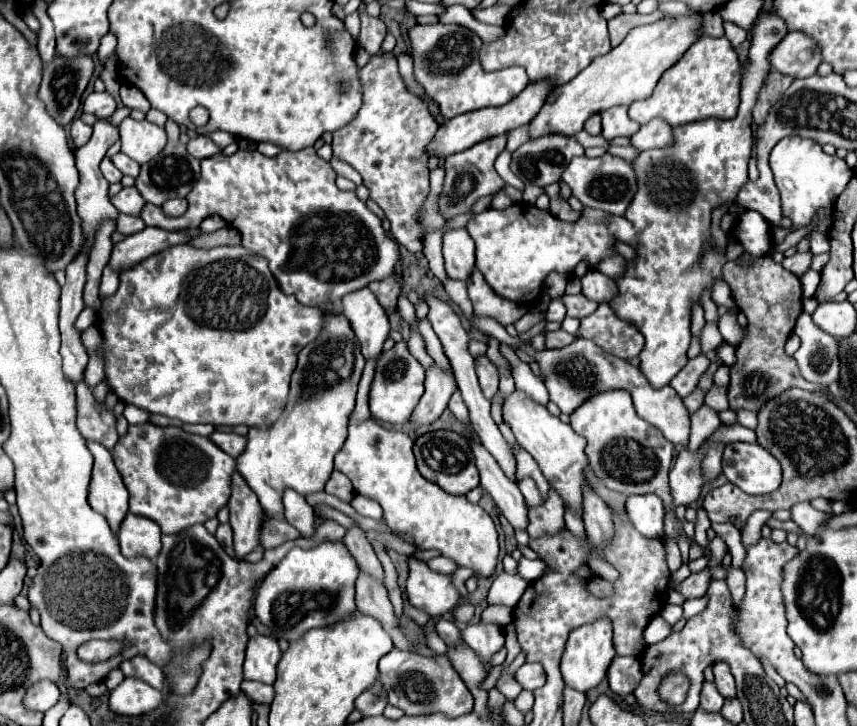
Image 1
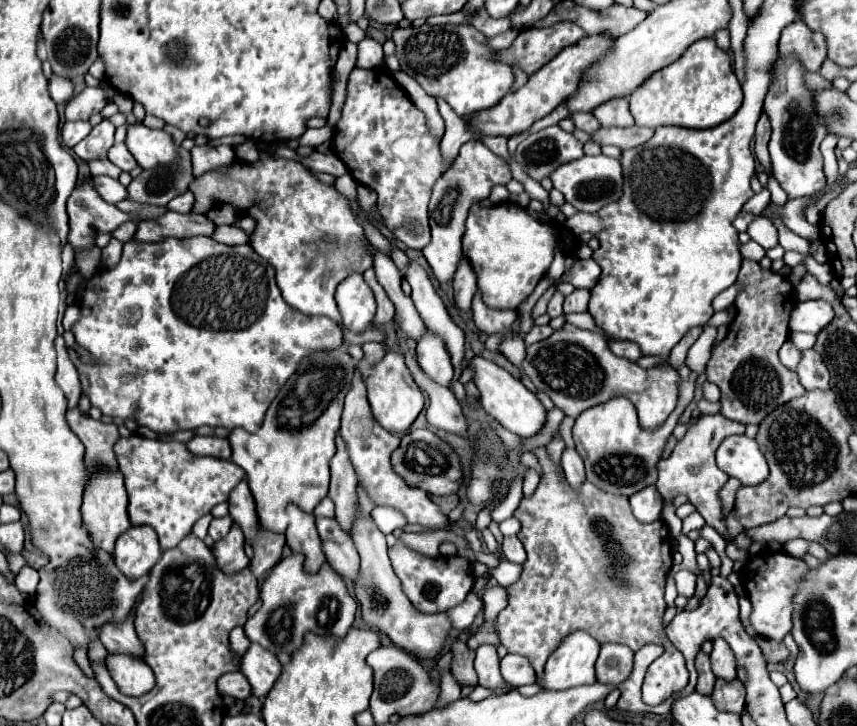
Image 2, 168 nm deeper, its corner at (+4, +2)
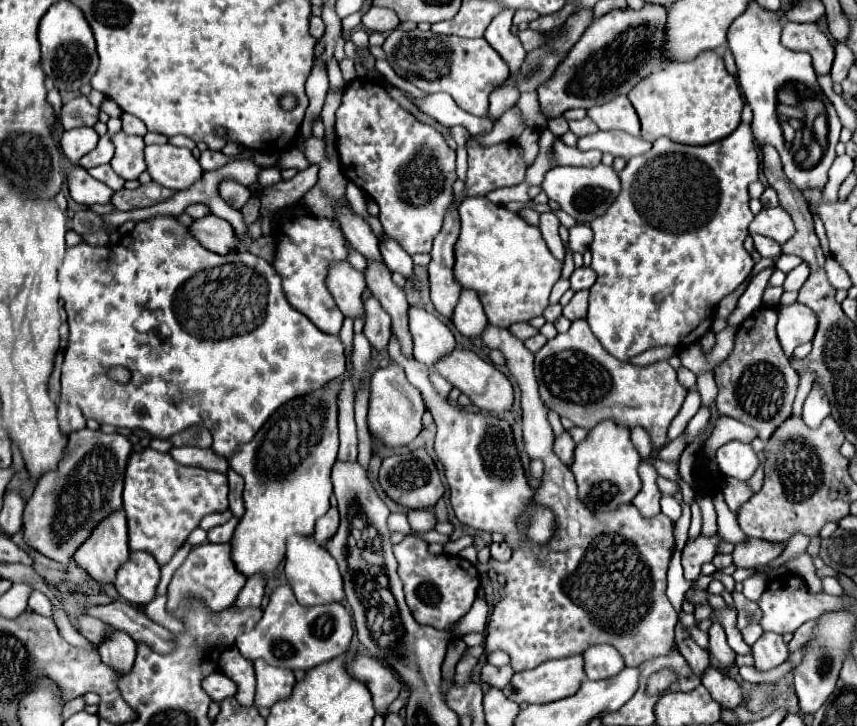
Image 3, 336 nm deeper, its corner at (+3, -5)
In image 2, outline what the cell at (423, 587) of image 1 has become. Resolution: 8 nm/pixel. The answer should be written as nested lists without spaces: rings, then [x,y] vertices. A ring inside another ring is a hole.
[[[398,541],[390,549],[390,561],[394,573],[402,581],[402,589],[412,605],[422,613],[442,613],[456,605],[460,605],[474,585],[474,575],[470,571],[470,561],[462,557],[438,557],[428,559],[412,549],[408,549],[402,541]]]

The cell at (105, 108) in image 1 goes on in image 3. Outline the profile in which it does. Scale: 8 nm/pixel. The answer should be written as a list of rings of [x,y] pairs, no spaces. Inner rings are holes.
[[[85,96],[73,98],[71,102],[63,104],[61,110],[61,124],[65,130],[77,126],[93,126],[99,120],[99,110],[89,104]]]

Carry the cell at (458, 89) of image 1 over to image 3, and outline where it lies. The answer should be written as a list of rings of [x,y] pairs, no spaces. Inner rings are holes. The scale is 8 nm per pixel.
[[[393,30],[383,42],[383,50],[389,66],[397,72],[397,76],[413,82],[425,94],[435,92],[451,94],[459,108],[475,116],[487,116],[491,90],[495,88],[495,84],[499,86],[509,76],[509,66],[489,46],[485,38],[467,40],[459,36],[439,36],[433,34],[431,30],[429,32]]]

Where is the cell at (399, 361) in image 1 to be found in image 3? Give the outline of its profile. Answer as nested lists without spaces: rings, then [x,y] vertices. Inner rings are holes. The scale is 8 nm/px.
[[[389,364],[387,368],[377,368],[373,372],[367,426],[375,440],[381,440],[381,444],[385,448],[407,446],[421,432],[421,416],[423,414],[425,414],[425,402],[421,398],[421,392],[409,384],[401,366]]]

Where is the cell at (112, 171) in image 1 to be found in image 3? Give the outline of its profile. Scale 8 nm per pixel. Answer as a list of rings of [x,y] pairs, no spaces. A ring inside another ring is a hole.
[[[109,164],[95,166],[95,168],[91,168],[91,170],[89,170],[89,174],[91,174],[93,178],[97,178],[99,182],[107,184],[109,188],[113,188],[113,192],[121,190],[121,188],[123,188],[123,184],[125,184],[125,180],[123,180],[121,176],[117,176]]]

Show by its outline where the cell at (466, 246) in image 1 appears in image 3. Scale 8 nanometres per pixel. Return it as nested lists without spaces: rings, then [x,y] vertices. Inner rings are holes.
[[[471,290],[461,292],[459,304],[453,312],[453,324],[467,338],[481,338],[483,328],[489,322],[487,322],[487,316],[485,316],[483,306],[479,304],[479,298],[475,292],[471,292]]]

